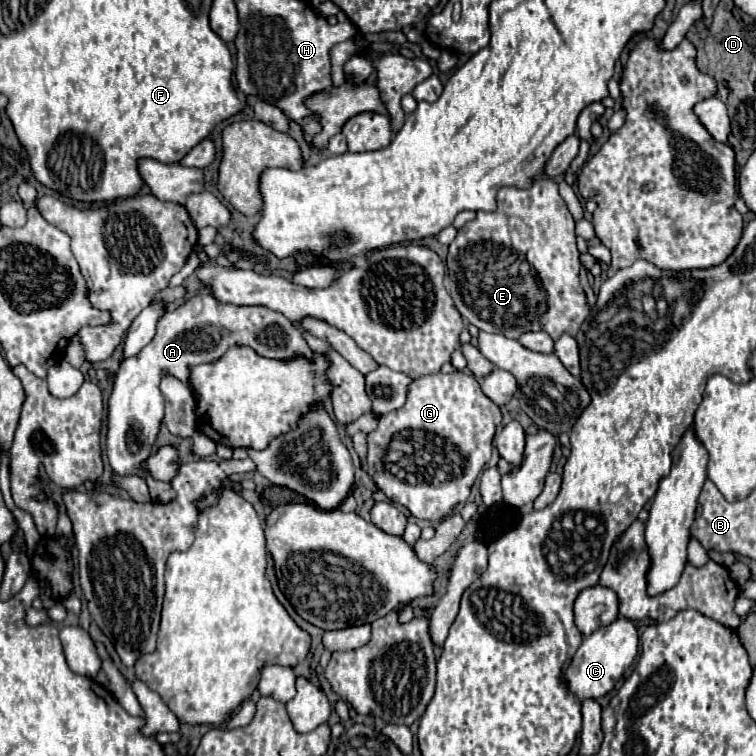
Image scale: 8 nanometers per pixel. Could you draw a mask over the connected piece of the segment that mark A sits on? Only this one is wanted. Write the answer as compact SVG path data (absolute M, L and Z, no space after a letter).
M198 293L180 307L166 311L158 321L156 337L138 355L132 355L120 363L118 377L114 379L114 389L108 401L106 453L112 469L118 475L140 475L150 483L152 501L170 503L176 499L174 489L160 489L160 485L138 467L150 455L152 443L164 417L164 399L158 387L162 377L174 375L192 389L190 369L200 363L218 361L226 349L236 345L252 347L258 355L270 359L290 359L296 355L312 357L300 331L294 329L286 315L268 307L220 303L212 293Z

